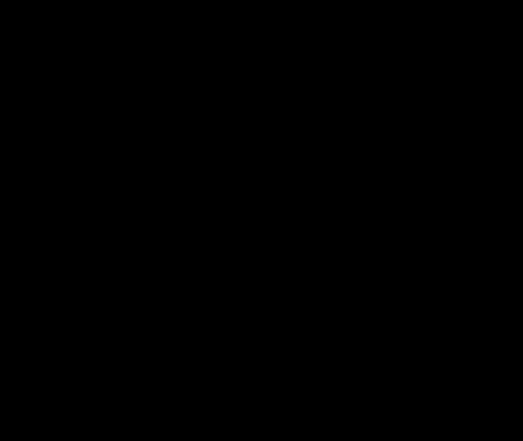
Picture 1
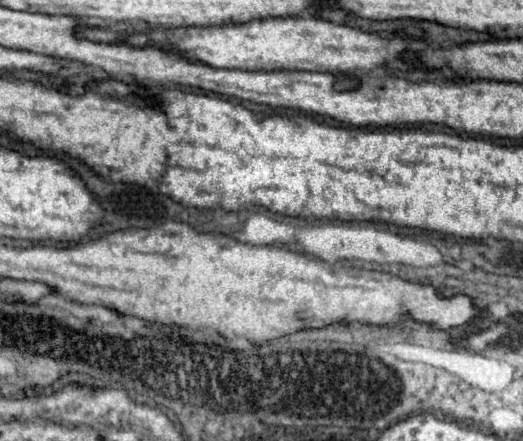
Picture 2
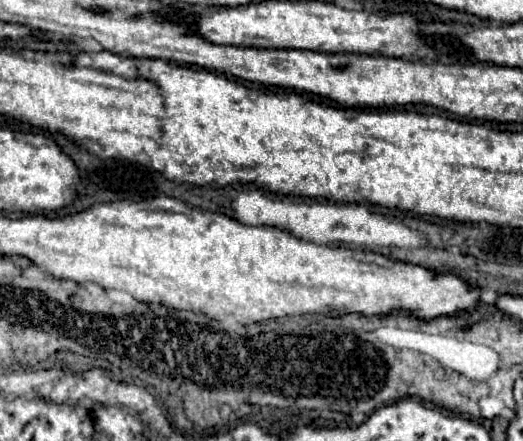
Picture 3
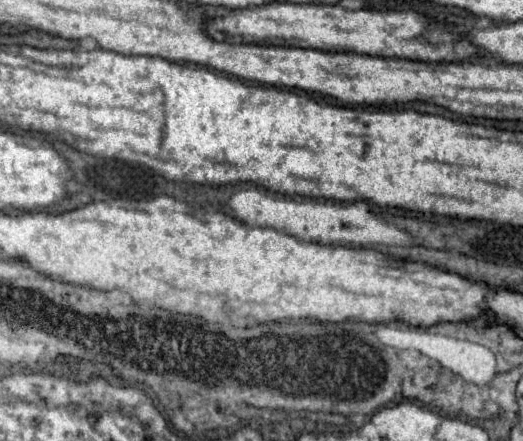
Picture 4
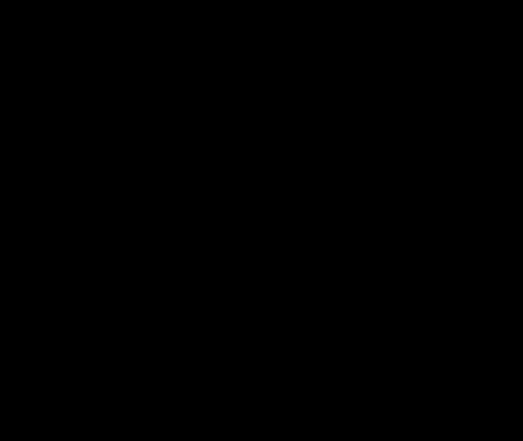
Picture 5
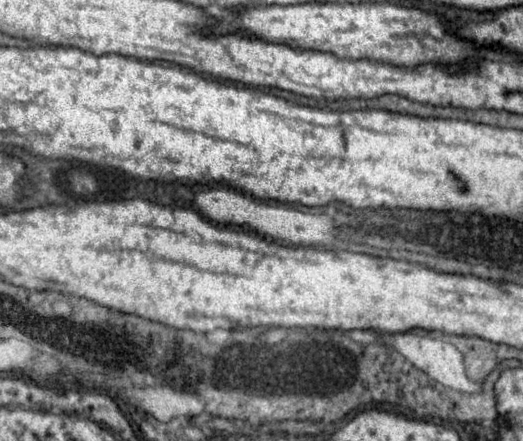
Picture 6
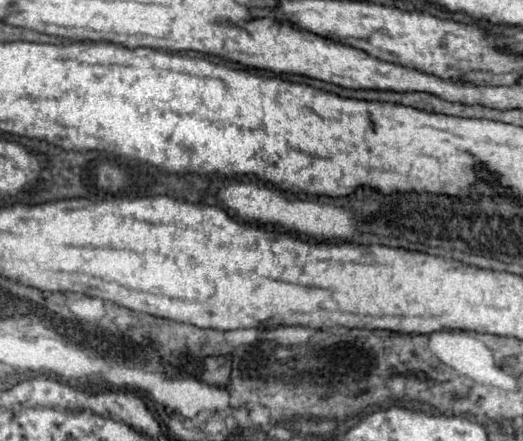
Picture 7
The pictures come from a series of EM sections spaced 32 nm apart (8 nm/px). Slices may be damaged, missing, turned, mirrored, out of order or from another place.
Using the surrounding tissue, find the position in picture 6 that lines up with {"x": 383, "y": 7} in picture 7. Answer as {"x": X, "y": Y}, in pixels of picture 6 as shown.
{"x": 349, "y": 5}

